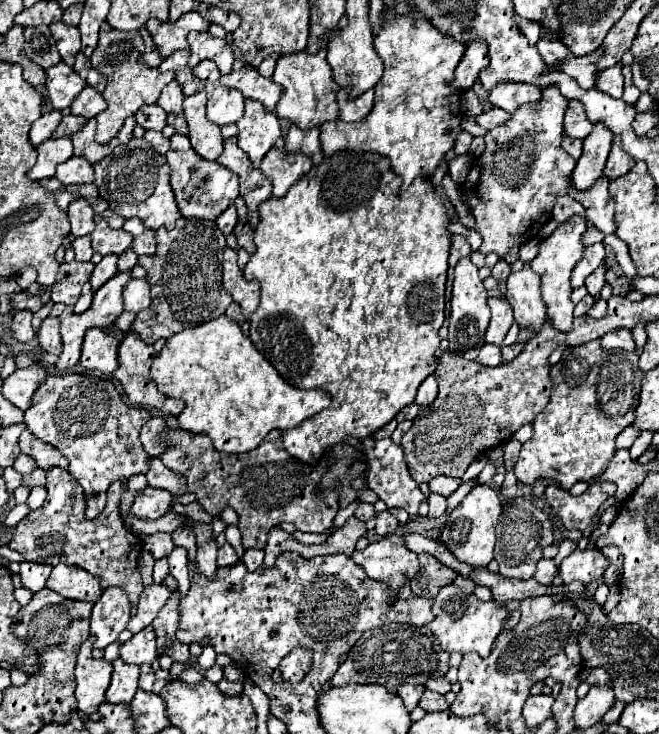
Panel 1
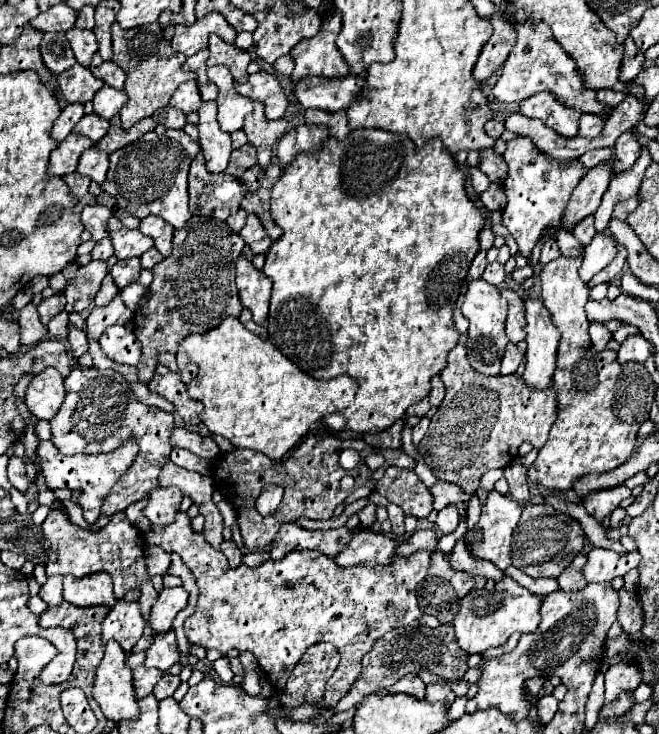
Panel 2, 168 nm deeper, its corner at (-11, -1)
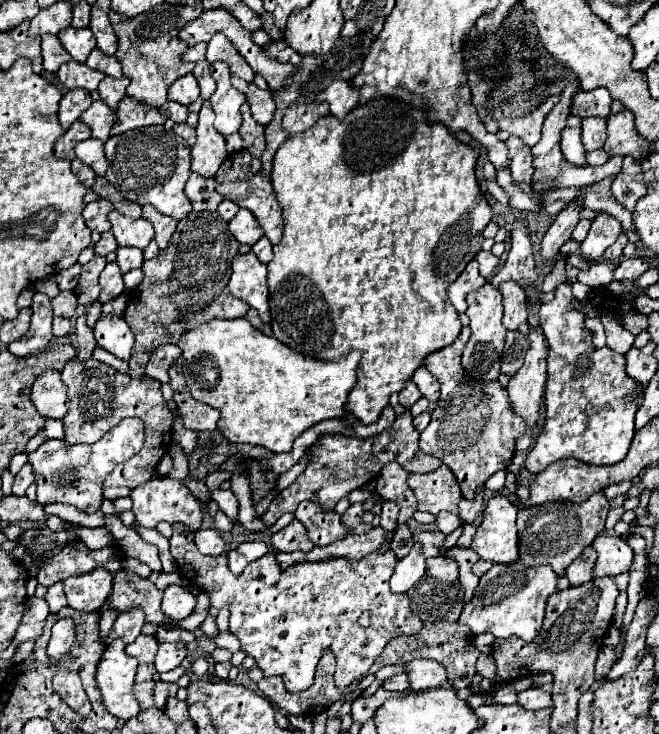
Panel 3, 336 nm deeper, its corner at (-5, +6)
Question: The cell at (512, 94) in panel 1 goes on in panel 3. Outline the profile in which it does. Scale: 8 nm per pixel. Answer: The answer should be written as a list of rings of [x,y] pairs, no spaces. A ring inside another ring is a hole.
[[[569,114],[567,116],[567,126],[561,130],[561,152],[563,156],[575,164],[575,166],[585,166],[585,148],[581,144],[581,118]]]

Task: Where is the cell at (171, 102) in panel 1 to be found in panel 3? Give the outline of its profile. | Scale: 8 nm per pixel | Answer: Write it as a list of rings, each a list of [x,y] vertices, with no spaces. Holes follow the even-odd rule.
[[[185,74],[177,78],[169,88],[169,100],[179,102],[183,106],[189,106],[193,100],[199,98],[199,86],[193,74]]]

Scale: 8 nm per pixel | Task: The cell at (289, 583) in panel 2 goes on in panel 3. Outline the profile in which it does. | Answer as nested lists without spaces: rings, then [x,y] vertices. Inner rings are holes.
[[[173,524],[173,536],[171,542],[171,556],[175,560],[177,572],[187,578],[193,586],[209,594],[209,614],[199,626],[199,630],[215,638],[219,634],[217,628],[217,615],[221,608],[227,608],[230,612],[229,632],[235,634],[241,642],[241,650],[257,660],[257,666],[263,670],[265,676],[283,676],[287,682],[287,690],[299,692],[313,684],[315,666],[321,658],[323,648],[331,648],[337,658],[337,670],[335,670],[335,684],[339,688],[347,688],[353,682],[361,680],[375,658],[381,654],[385,644],[397,636],[403,634],[415,634],[423,628],[423,620],[411,610],[407,594],[395,594],[389,588],[389,578],[393,576],[395,564],[399,558],[389,548],[389,552],[371,552],[363,556],[361,560],[351,558],[329,558],[321,562],[299,562],[289,568],[281,568],[277,562],[277,552],[267,552],[265,556],[251,562],[243,574],[233,574],[227,566],[227,556],[205,556],[199,552],[199,548],[193,544],[193,530],[185,528],[185,524]],[[367,610],[371,612],[371,624],[369,628],[361,628],[357,624],[359,614]]]

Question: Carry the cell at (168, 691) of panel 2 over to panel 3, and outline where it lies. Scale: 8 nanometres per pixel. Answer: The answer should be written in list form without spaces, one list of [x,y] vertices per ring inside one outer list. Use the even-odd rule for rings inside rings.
[[[157,680],[155,682],[155,704],[157,704],[159,710],[165,708],[165,702],[167,702],[169,696],[175,696],[177,688],[179,686],[173,684],[173,682],[163,682],[163,680]]]

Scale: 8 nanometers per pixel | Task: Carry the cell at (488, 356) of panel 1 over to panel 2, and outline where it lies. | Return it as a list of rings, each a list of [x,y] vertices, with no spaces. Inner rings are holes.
[[[509,343],[503,355],[503,361],[501,361],[501,375],[513,375],[517,367],[523,363],[523,359],[525,359],[525,353],[519,351],[517,345]]]

